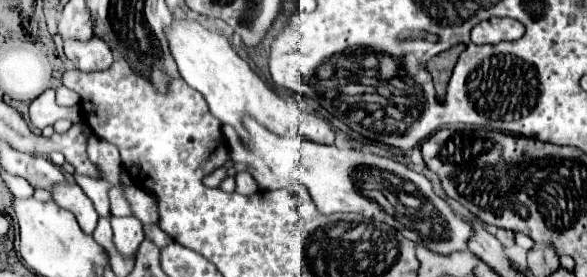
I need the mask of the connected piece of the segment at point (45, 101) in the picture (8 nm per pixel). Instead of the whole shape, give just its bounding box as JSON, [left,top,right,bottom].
[28,89,82,129]

